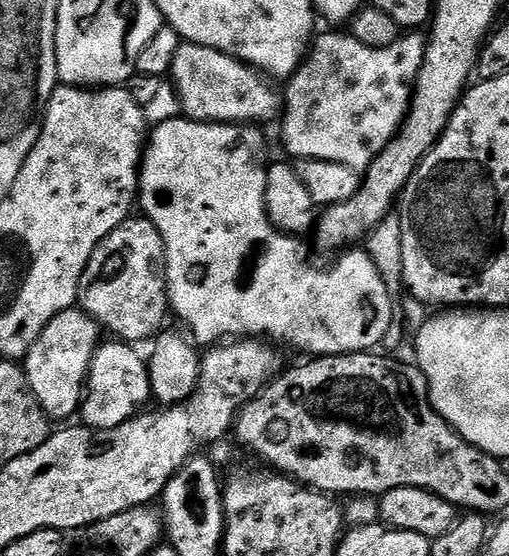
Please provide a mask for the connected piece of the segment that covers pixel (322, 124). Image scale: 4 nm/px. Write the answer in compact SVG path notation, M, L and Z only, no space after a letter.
M419 33L404 34L385 49L369 49L350 34L314 36L313 42L299 68L286 80L287 95L281 99L283 119L283 147L292 160L316 159L333 161L357 172L364 172L399 132L399 126L411 105L411 92L415 78L423 64L426 38Z

